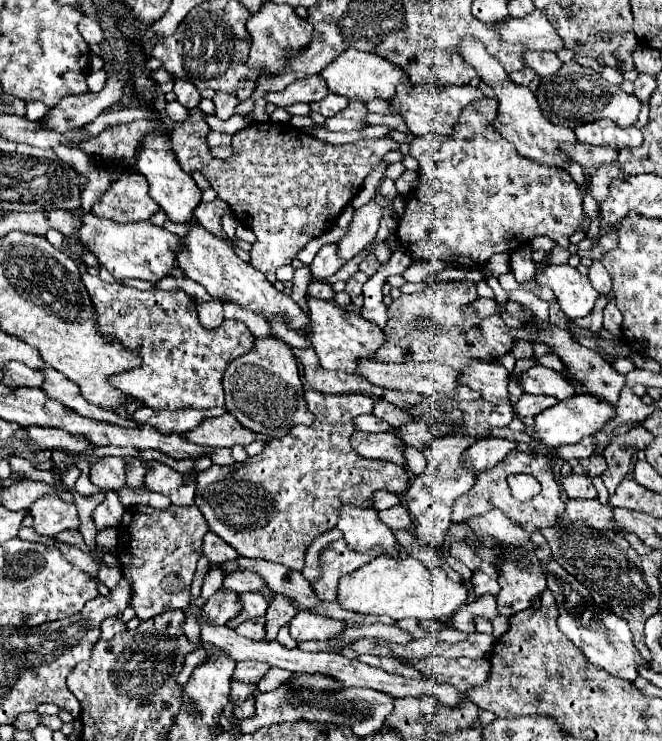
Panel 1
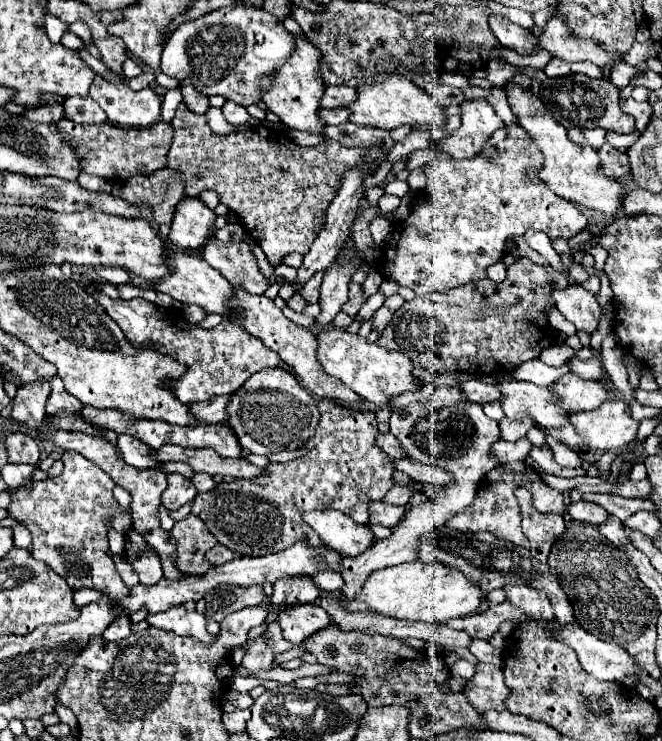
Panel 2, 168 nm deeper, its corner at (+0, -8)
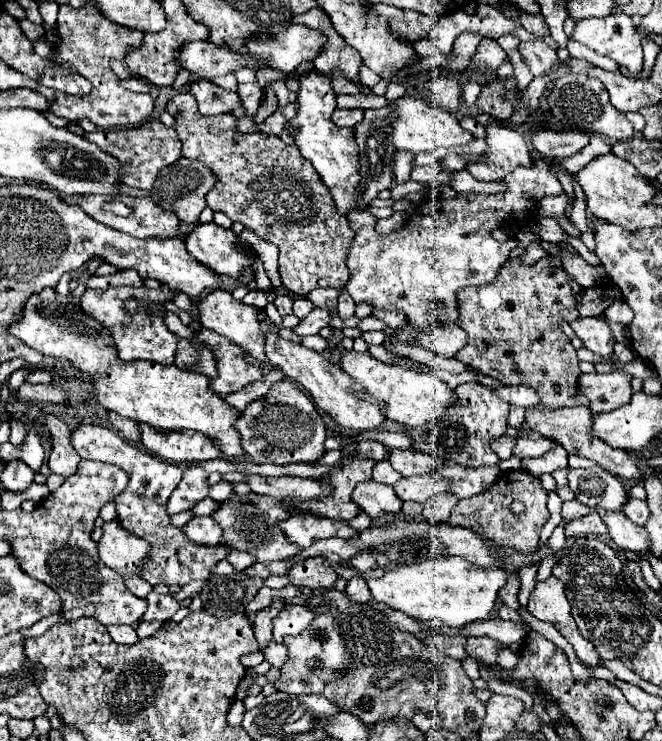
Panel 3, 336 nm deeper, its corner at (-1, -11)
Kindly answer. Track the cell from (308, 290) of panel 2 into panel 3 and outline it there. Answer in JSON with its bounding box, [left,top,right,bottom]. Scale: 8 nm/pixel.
[293,298,315,318]

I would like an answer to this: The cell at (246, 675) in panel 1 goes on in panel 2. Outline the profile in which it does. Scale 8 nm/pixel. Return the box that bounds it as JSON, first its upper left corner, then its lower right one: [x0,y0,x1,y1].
[242,635,274,673]

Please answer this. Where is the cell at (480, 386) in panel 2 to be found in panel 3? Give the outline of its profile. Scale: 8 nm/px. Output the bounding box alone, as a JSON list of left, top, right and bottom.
[495,386,539,408]

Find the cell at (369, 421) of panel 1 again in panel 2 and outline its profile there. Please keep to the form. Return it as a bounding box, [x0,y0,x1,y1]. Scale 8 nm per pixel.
[376,433,408,459]

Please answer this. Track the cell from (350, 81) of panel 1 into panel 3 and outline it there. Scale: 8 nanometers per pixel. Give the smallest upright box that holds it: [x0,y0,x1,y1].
[389,96,473,154]

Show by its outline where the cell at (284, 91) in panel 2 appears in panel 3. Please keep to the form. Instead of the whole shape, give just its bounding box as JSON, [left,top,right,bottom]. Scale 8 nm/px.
[285,70,359,214]

